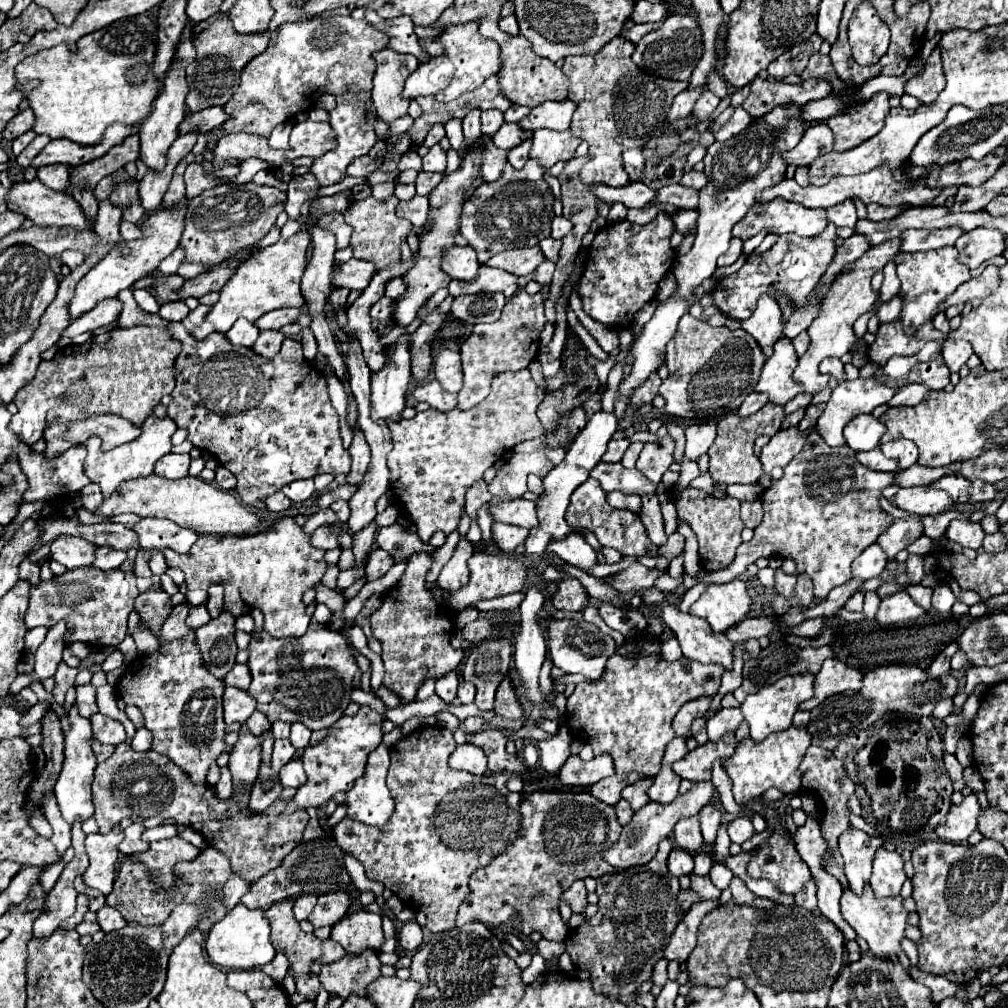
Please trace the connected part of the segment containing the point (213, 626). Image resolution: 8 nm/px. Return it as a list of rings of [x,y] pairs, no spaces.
[[[220,613],[216,619],[210,619],[206,625],[196,629],[196,641],[202,659],[206,661],[206,669],[220,679],[224,679],[236,663],[238,647],[234,641],[234,621],[234,615]]]

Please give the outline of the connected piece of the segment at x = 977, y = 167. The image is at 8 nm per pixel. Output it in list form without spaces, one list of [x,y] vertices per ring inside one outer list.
[[[1000,145],[1000,149],[994,149],[992,153],[988,153],[988,157],[974,161],[974,159],[964,159],[952,165],[944,165],[944,167],[932,167],[932,171],[924,173],[926,177],[926,185],[930,189],[946,189],[946,187],[960,187],[960,185],[982,185],[982,181],[990,179],[996,169],[1002,165],[1006,155],[1006,145]]]

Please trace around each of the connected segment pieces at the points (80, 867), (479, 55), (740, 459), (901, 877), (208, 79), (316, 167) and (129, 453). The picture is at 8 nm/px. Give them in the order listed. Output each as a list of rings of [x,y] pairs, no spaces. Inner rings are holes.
[[[76,821],[76,825],[72,825],[72,847],[74,847],[76,855],[64,867],[60,879],[56,881],[52,891],[48,893],[48,899],[46,899],[48,907],[34,923],[34,937],[52,935],[60,927],[60,921],[68,919],[76,909],[76,895],[78,893],[74,889],[74,879],[88,869],[88,857],[84,851],[86,833],[82,831],[80,825],[82,825],[82,821]]]
[[[468,21],[468,23],[464,23],[464,25],[446,27],[446,29],[440,33],[438,41],[440,41],[440,45],[444,47],[444,55],[452,61],[452,65],[454,65],[456,71],[454,71],[452,79],[448,81],[448,87],[436,95],[436,101],[440,101],[440,103],[450,103],[450,101],[454,101],[456,97],[460,97],[462,93],[468,93],[468,91],[478,89],[490,75],[496,75],[496,73],[502,69],[500,47],[496,45],[496,41],[482,37],[482,35],[478,33],[478,25],[480,25],[480,21]]]
[[[764,405],[760,413],[754,413],[752,417],[738,417],[736,413],[730,413],[718,423],[718,433],[722,433],[722,439],[716,439],[712,447],[708,449],[709,469],[711,478],[718,483],[724,484],[750,484],[754,485],[762,475],[760,459],[754,455],[754,439],[760,435],[774,435],[786,413],[782,405]]]
[[[880,847],[874,857],[874,869],[870,875],[870,885],[878,899],[894,897],[900,893],[902,883],[906,881],[904,861],[896,851],[886,851]]]
[[[218,13],[206,21],[196,23],[194,25],[194,47],[196,47],[198,57],[186,69],[186,81],[190,87],[190,93],[186,97],[188,109],[194,113],[194,111],[202,111],[212,105],[222,107],[236,93],[244,65],[250,59],[254,59],[256,55],[264,53],[266,37],[270,35],[270,31],[272,29],[268,29],[268,33],[258,33],[256,37],[236,33],[230,17],[226,13]]]
[[[344,93],[340,97],[336,97],[336,109],[330,111],[330,125],[336,131],[336,143],[338,147],[322,157],[318,157],[312,165],[312,173],[318,179],[320,187],[324,185],[334,185],[340,183],[346,177],[346,167],[362,155],[368,155],[368,151],[374,147],[374,143],[378,141],[376,133],[374,133],[374,121],[376,121],[376,109],[372,105],[370,93]]]
[[[150,415],[142,423],[142,435],[126,445],[120,445],[112,451],[102,451],[100,449],[100,439],[98,437],[90,437],[88,443],[86,443],[86,449],[88,449],[88,457],[86,457],[86,475],[90,477],[92,483],[98,483],[102,487],[102,493],[104,497],[110,497],[114,493],[114,489],[122,483],[122,481],[130,481],[130,479],[138,479],[138,477],[148,477],[154,473],[154,463],[170,453],[172,449],[172,443],[170,443],[170,437],[174,435],[174,431],[178,429],[176,423],[170,419],[170,417],[156,417],[156,415]],[[148,425],[148,429],[146,429]],[[148,431],[148,435],[146,435]]]

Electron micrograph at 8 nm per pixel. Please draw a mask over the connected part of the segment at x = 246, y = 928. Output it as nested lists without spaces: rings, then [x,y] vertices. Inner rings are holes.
[[[238,903],[226,917],[212,925],[206,937],[206,953],[210,961],[226,969],[250,969],[256,965],[266,965],[274,959],[276,951],[270,943],[270,925],[264,919],[264,911],[250,911],[246,905]]]

